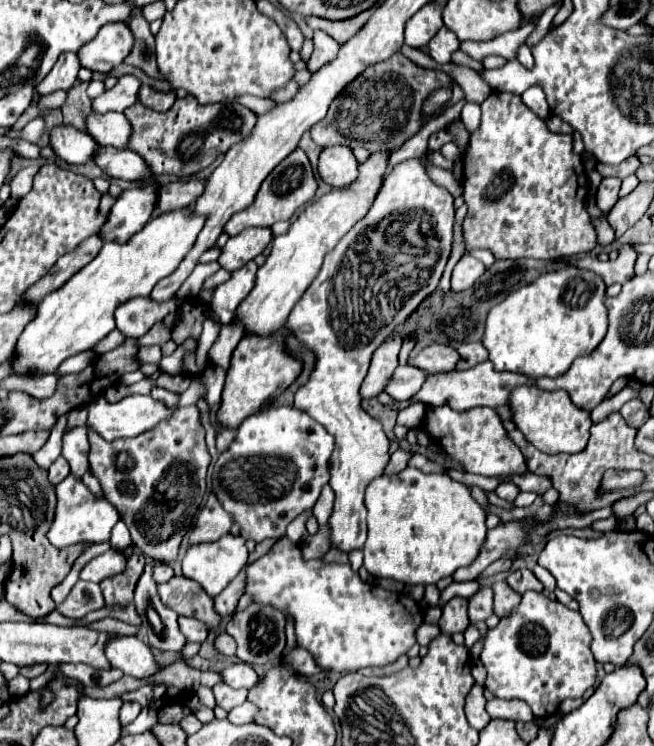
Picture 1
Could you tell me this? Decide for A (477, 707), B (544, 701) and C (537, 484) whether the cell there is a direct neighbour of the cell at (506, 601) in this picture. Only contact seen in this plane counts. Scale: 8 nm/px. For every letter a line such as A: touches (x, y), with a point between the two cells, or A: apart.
A: apart
B: touches (513, 608)
C: apart

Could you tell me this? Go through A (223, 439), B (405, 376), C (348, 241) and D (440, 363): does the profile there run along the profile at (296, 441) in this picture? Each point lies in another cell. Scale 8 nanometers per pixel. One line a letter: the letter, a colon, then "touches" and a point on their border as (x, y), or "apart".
A: touches (230, 443)
B: apart
C: touches (326, 430)
D: apart

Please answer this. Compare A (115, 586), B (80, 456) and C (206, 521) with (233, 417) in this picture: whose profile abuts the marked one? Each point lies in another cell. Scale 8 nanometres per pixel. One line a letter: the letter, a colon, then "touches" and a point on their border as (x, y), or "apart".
A: apart
B: apart
C: apart

